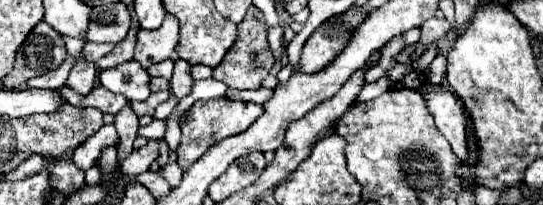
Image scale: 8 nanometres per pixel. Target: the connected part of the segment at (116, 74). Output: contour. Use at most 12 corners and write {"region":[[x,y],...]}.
{"region":[[136,60],[100,70],[98,80],[128,102],[144,102],[150,76]]}

